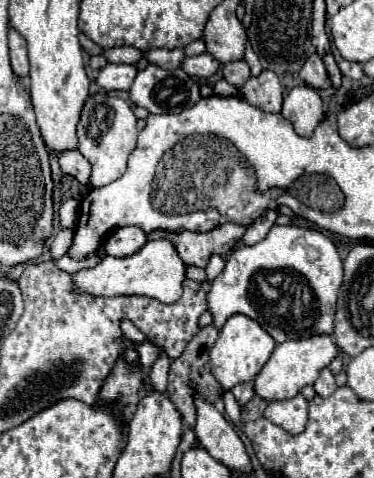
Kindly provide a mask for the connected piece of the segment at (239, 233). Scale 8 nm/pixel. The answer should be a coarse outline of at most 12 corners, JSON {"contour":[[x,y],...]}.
{"contour":[[225,223],[207,233],[157,229],[187,265],[205,269],[213,253],[227,259],[247,227]]}

